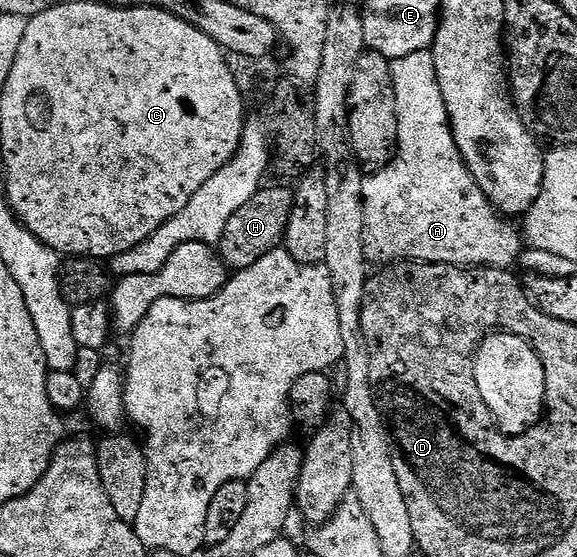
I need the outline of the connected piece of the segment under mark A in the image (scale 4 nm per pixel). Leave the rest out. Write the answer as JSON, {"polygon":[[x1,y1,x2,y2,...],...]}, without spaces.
{"polygon":[[429,51,411,53,411,57,392,60,389,68,395,85,395,109,399,121,397,150,386,167,365,176,363,245,366,260,373,262,374,259,377,265,388,265,394,261,420,261,450,263,460,267,512,268,517,259,513,227,509,224,512,222,502,218,497,208,489,204,489,199,483,189,479,189,475,177,471,177,455,145,432,54]]}

